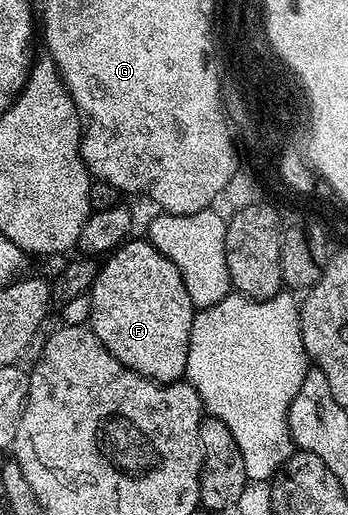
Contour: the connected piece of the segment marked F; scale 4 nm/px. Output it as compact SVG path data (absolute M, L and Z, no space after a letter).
M145 238L134 239L115 247L105 256L98 268L94 286L88 292L90 299L90 320L88 326L96 338L128 369L153 379L155 383L176 383L186 374L188 345L192 337L192 321L196 308L189 299L180 271L153 244Z

